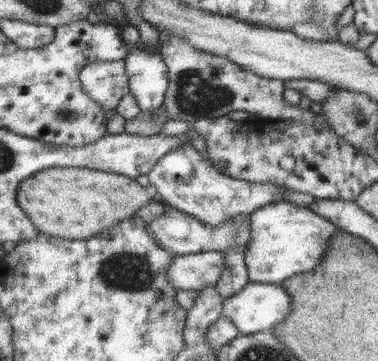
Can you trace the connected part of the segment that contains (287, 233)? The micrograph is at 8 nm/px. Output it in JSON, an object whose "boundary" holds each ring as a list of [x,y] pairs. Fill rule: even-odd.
{"boundary":[[[282,200],[263,204],[248,213],[247,217],[250,238],[245,244],[243,260],[250,283],[278,285],[281,280],[293,274],[312,270],[325,251],[329,238],[342,231],[325,218],[320,218],[307,206]]]}

